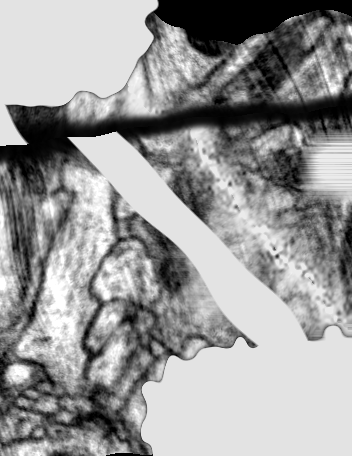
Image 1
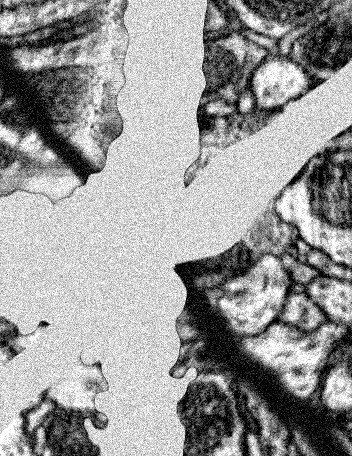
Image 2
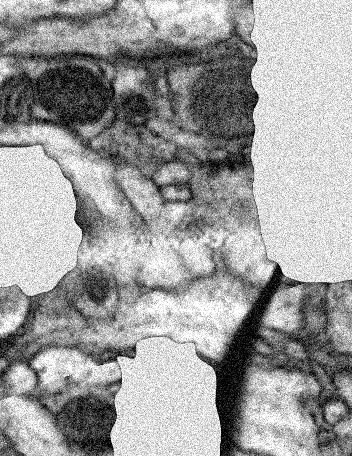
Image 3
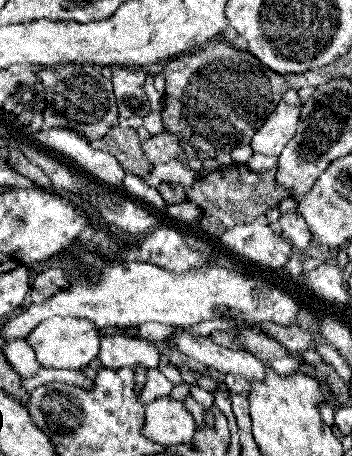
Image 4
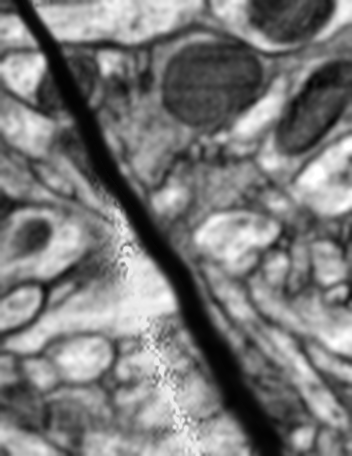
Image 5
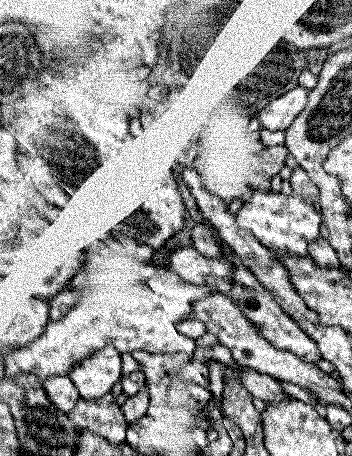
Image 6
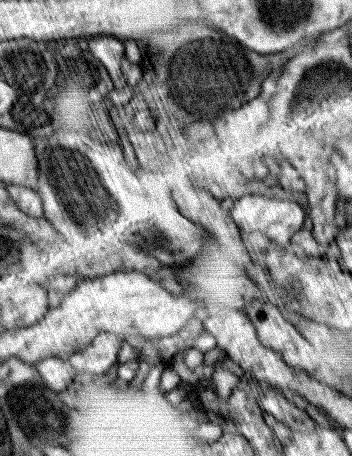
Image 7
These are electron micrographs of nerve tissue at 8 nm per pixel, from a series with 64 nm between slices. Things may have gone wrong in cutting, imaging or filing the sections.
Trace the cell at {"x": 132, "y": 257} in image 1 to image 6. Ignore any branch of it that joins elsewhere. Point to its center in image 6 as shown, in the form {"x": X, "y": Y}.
{"x": 279, "y": 222}

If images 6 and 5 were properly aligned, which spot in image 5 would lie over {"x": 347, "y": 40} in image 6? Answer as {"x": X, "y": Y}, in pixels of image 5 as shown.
{"x": 319, "y": 43}

